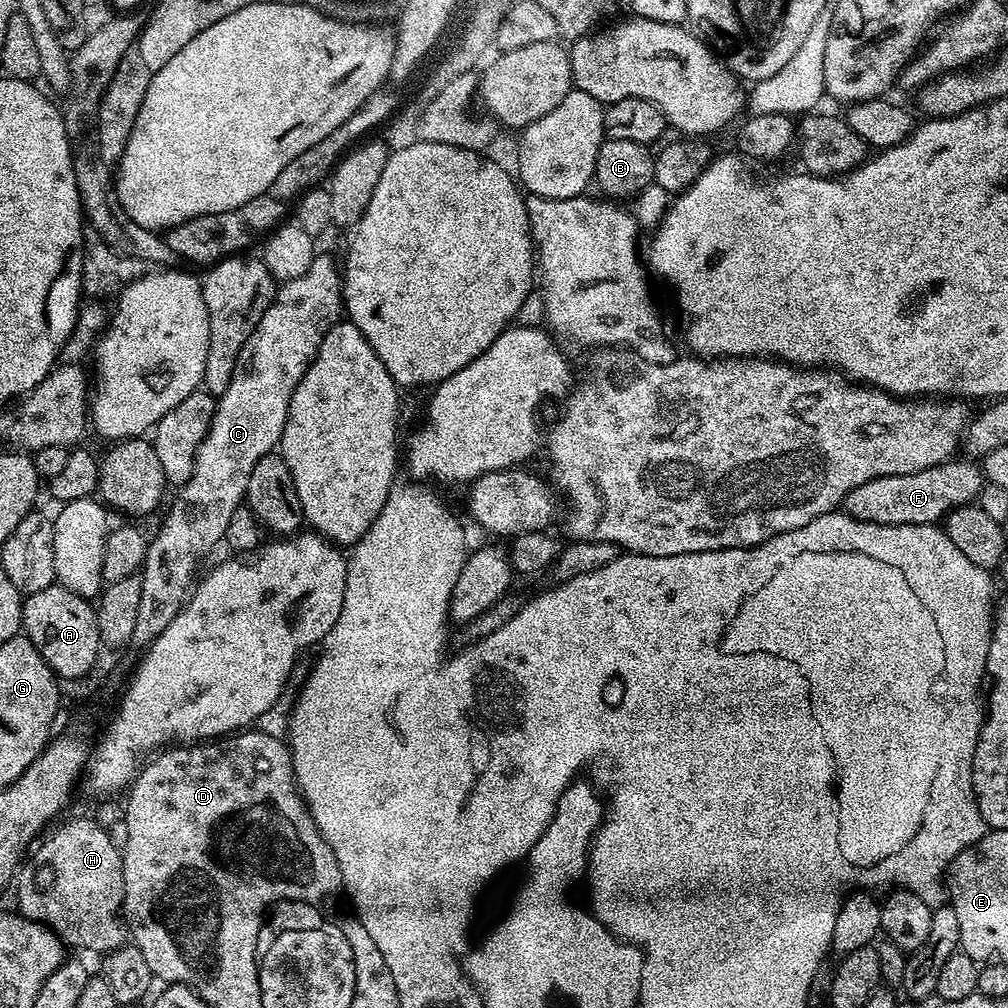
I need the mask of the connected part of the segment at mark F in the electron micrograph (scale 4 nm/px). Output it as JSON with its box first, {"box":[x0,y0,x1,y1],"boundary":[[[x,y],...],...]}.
{"box":[842,458,985,524],"boundary":[[[953,458],[918,474],[890,474],[862,482],[844,499],[842,508],[863,524],[936,524],[955,508],[971,505],[985,486],[981,465],[968,458]]]}

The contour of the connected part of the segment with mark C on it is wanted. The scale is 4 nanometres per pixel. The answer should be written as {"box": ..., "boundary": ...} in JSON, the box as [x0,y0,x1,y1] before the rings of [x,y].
{"box":[132,302,338,649],"boundary":[[[274,302],[268,307],[266,314],[262,314],[250,338],[246,338],[232,374],[233,377],[238,378],[239,383],[241,380],[244,384],[256,384],[256,396],[252,392],[244,392],[240,396],[244,404],[232,404],[232,399],[238,390],[237,385],[233,383],[226,386],[226,394],[222,394],[216,400],[216,412],[212,415],[206,438],[200,444],[200,449],[196,451],[196,461],[190,478],[185,484],[179,485],[177,492],[180,493],[177,494],[176,501],[169,506],[168,513],[165,514],[164,521],[156,532],[156,537],[153,535],[149,539],[144,567],[139,573],[142,582],[142,599],[138,602],[138,623],[134,625],[132,635],[133,649],[149,648],[154,638],[158,638],[158,634],[162,634],[162,630],[166,630],[166,626],[170,626],[170,622],[174,622],[174,618],[183,610],[194,584],[192,575],[196,572],[196,563],[216,543],[219,545],[223,541],[226,526],[230,526],[230,518],[234,510],[238,510],[245,503],[254,462],[258,462],[258,458],[262,458],[279,445],[290,410],[290,398],[298,382],[302,382],[306,370],[312,365],[312,359],[318,354],[324,336],[336,323],[338,323],[337,317],[324,317],[320,312],[312,312],[305,318],[303,324],[294,309],[279,308],[279,303]]]}

